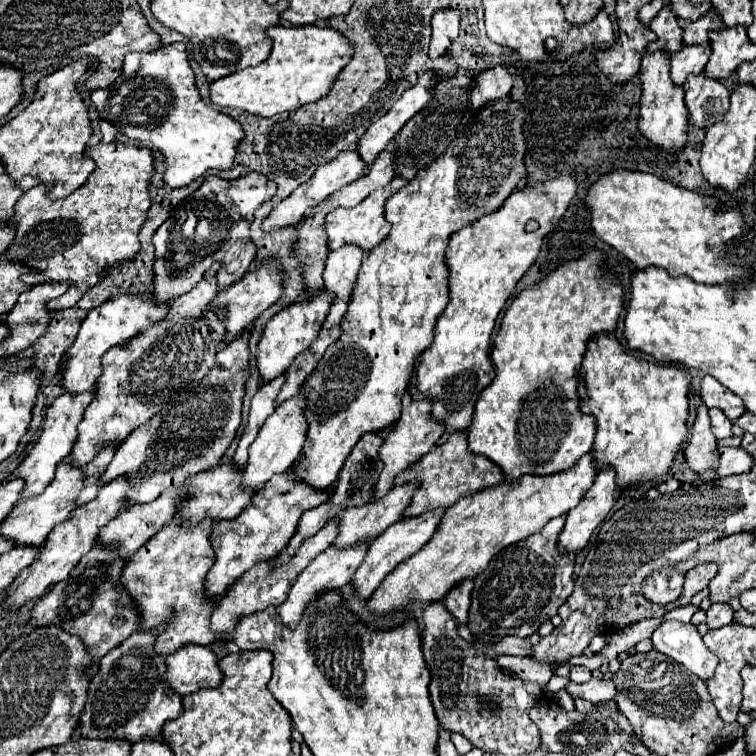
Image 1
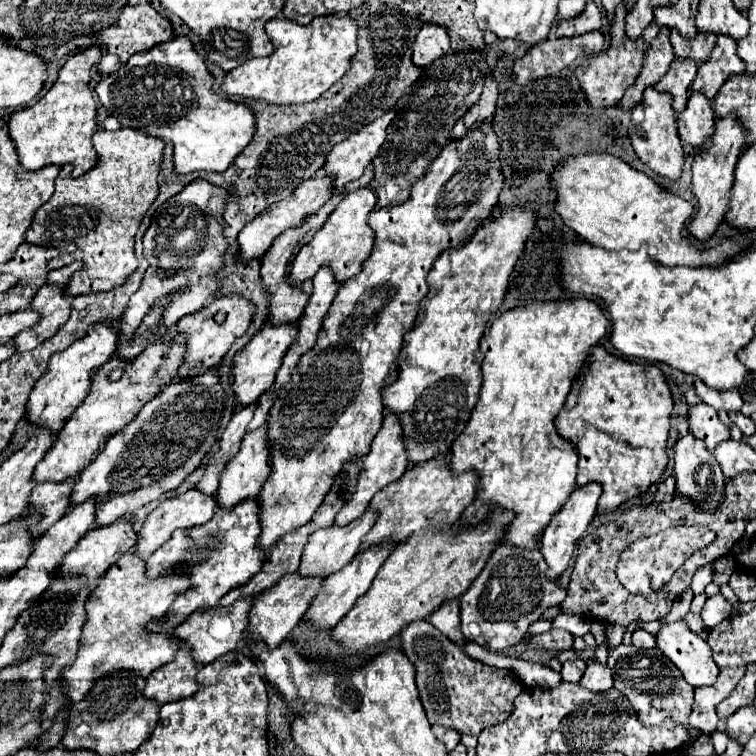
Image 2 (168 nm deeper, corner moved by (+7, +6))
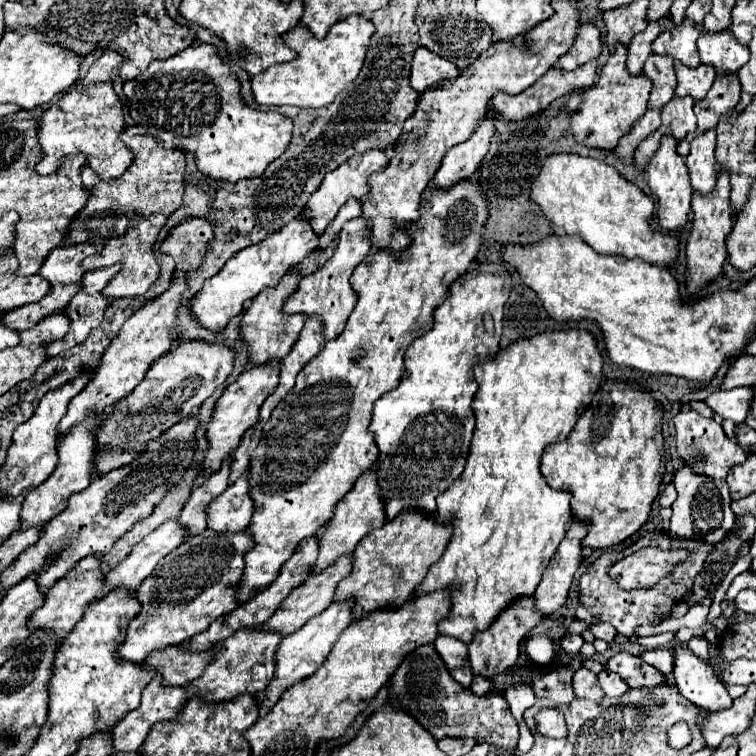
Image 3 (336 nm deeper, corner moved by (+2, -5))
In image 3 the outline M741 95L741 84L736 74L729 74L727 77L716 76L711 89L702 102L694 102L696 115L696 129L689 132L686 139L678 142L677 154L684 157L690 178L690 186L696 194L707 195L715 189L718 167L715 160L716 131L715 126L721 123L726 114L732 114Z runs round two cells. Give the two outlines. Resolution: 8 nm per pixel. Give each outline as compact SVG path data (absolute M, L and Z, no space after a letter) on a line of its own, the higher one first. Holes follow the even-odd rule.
M736 74L727 77L716 76L711 89L702 102L694 102L696 115L696 129L689 132L686 139L678 142L677 154L688 157L693 142L698 135L705 131L715 130L715 126L721 123L726 114L732 114L741 95L741 84Z
M705 131L691 142L689 156L684 157L690 186L696 194L707 195L715 189L718 174L715 150L716 131Z

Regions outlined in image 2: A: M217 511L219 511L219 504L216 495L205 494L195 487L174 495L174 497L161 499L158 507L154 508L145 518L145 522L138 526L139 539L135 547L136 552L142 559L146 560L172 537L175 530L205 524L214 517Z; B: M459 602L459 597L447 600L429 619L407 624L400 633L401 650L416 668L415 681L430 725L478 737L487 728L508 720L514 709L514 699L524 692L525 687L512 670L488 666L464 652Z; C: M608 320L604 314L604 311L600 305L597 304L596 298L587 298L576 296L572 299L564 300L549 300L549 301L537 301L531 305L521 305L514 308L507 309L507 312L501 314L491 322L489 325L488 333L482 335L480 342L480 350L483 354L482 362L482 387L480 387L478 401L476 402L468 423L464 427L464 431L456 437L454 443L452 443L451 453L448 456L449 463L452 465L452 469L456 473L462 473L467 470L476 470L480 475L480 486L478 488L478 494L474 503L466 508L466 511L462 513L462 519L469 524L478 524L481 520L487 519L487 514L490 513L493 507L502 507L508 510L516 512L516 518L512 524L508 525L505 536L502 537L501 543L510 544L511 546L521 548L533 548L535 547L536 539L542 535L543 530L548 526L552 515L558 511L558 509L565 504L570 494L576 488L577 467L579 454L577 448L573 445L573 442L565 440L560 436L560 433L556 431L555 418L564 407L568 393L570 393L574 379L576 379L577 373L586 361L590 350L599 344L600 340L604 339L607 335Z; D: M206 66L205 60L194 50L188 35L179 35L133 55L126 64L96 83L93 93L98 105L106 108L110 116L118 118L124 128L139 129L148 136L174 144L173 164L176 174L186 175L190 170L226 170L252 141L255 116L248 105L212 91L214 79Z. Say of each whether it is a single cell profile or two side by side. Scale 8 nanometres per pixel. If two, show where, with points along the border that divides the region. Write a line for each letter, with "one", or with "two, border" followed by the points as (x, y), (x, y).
A: one
B: two, border (429, 619), (434, 626), (461, 646)
C: one
D: one

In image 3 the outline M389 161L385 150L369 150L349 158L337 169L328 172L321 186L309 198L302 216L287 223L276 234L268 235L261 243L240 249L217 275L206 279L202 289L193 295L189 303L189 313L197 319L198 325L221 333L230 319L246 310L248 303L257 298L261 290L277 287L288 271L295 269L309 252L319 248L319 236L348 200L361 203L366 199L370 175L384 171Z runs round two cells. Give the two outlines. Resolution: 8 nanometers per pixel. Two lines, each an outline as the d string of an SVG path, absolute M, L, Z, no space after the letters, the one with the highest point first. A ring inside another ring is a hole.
M369 150L364 154L349 158L337 169L325 175L321 186L311 195L307 202L306 210L302 214L302 219L309 223L317 238L325 232L325 229L333 222L341 207L348 203L348 200L356 200L361 203L366 199L367 192L369 192L368 180L370 175L384 171L389 161L385 150Z
M302 216L287 223L276 234L268 235L261 243L249 245L231 256L221 271L206 279L201 290L191 298L189 313L198 325L221 333L232 317L246 310L248 303L257 298L261 290L277 287L288 271L295 269L309 252L319 248L319 238Z

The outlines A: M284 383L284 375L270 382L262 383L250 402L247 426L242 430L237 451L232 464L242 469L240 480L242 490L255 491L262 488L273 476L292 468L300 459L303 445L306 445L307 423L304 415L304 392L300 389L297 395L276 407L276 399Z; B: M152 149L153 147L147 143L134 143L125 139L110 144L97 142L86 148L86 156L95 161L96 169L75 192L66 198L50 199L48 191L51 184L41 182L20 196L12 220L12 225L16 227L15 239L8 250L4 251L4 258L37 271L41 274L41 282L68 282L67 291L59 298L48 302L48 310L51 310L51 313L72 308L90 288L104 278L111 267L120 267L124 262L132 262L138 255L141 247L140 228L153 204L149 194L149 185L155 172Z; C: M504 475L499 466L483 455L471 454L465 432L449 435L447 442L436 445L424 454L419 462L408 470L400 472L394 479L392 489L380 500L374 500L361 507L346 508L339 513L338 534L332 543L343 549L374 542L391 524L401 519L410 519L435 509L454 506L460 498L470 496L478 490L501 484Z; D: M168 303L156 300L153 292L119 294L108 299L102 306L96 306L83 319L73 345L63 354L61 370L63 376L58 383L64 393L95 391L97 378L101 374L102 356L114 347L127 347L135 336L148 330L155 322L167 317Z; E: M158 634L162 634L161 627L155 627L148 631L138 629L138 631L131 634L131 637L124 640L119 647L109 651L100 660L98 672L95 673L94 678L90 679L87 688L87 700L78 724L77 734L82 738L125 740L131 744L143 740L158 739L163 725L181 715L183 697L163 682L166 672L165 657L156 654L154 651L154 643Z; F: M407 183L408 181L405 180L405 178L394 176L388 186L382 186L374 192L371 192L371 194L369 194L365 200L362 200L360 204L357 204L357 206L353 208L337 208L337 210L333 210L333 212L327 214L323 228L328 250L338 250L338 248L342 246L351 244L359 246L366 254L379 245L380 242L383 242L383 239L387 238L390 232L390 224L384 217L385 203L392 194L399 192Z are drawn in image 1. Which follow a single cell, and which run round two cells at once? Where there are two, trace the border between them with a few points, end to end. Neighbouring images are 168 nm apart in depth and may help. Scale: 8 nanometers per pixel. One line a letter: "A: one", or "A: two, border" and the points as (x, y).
A: two, border (276, 407), (248, 446), (247, 461), (241, 468)
B: one
C: two, border (392, 487), (405, 482), (414, 482), (417, 485), (402, 511), (403, 518)
D: one
E: one
F: one

